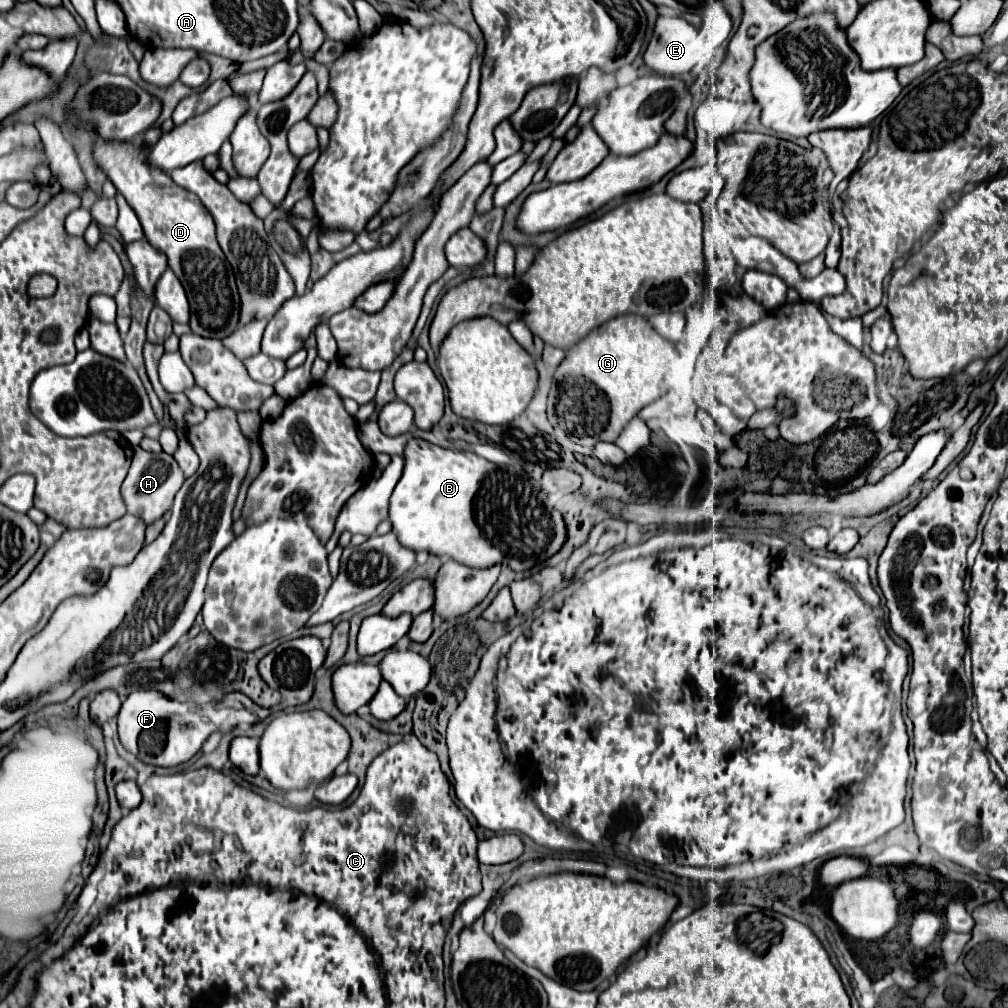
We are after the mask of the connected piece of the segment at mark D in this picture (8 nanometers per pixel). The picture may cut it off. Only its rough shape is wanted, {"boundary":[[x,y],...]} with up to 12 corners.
{"boundary":[[95,140],[97,164],[187,290],[191,330],[223,340],[241,298],[195,194]]}

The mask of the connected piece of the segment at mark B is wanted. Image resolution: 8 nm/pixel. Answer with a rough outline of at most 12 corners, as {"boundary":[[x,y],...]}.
{"boundary":[[409,440],[399,544],[515,572],[565,542],[531,476]]}

